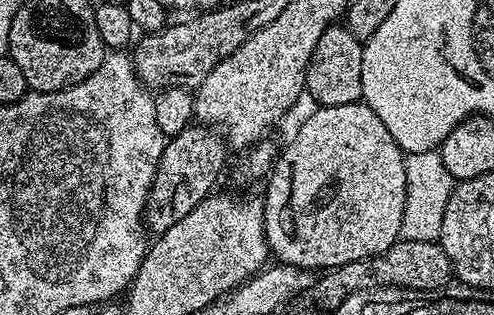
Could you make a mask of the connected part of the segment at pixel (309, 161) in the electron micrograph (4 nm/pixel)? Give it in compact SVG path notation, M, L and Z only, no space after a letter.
M363 103L355 105L343 105L342 107L313 108L313 113L300 125L300 130L292 137L292 142L285 149L279 150L274 164L266 178L268 186L262 190L264 198L264 230L268 240L268 248L271 256L279 264L293 265L295 269L311 269L313 271L331 271L342 267L346 263L354 263L354 259L366 259L370 255L378 255L386 251L395 241L401 240L400 227L402 215L406 207L406 163L405 152L399 143L386 131L386 123L378 119L378 115L372 108Z

